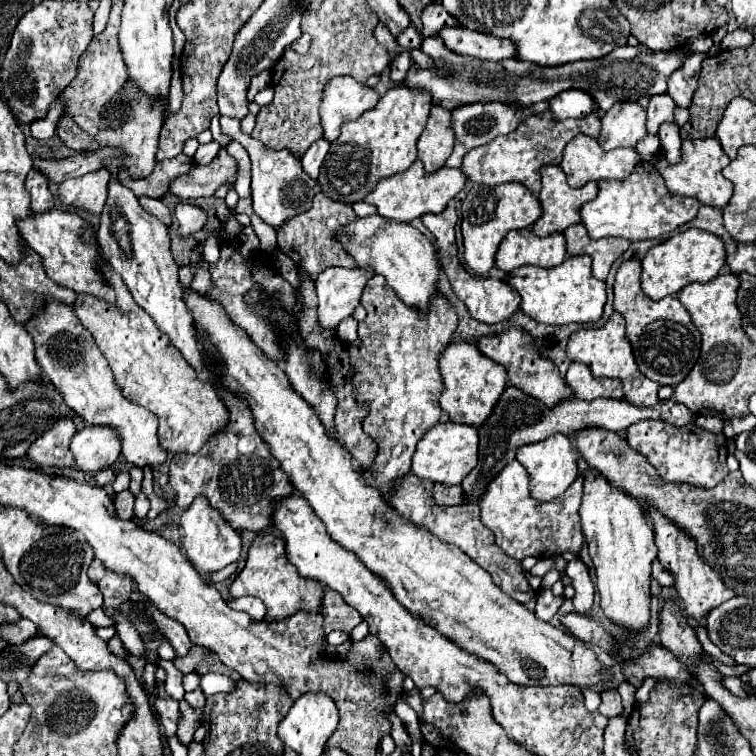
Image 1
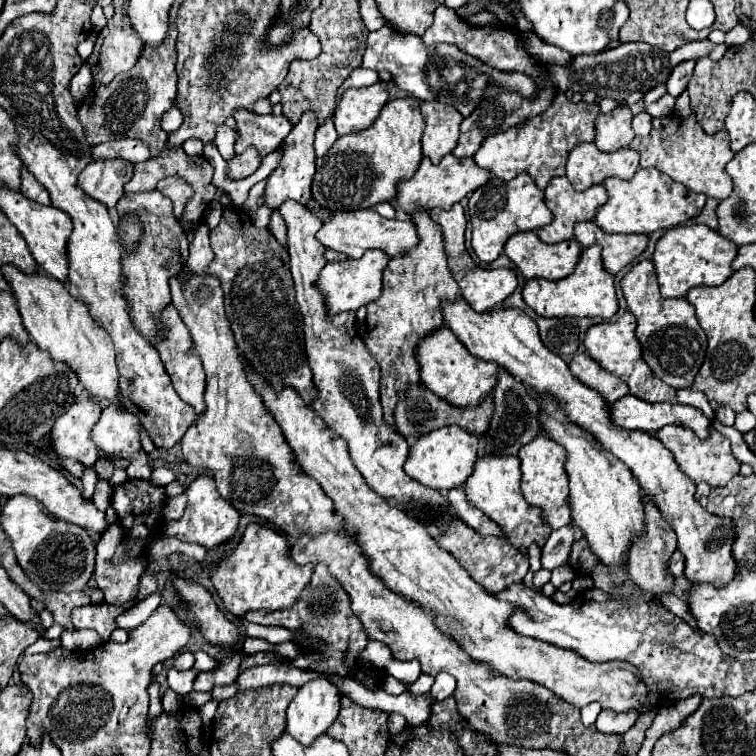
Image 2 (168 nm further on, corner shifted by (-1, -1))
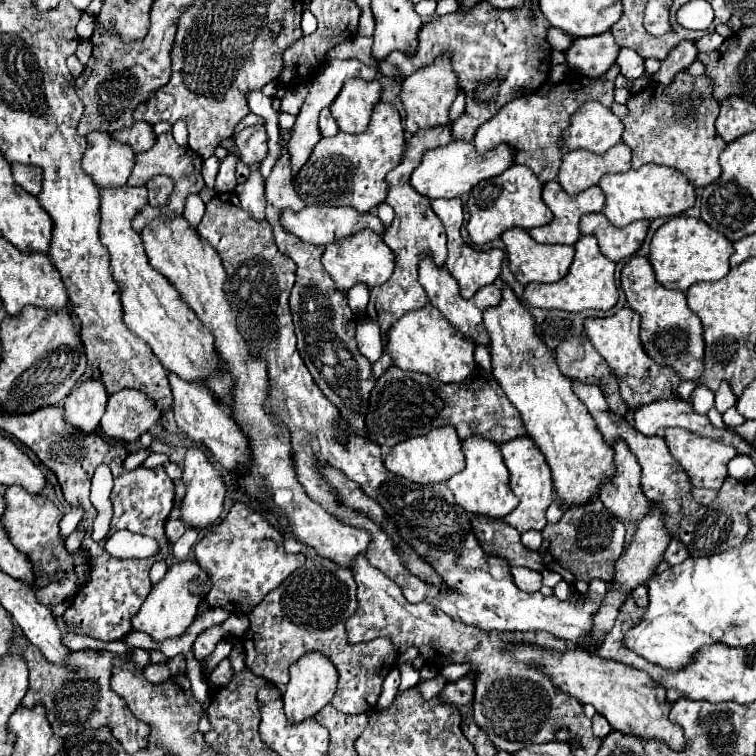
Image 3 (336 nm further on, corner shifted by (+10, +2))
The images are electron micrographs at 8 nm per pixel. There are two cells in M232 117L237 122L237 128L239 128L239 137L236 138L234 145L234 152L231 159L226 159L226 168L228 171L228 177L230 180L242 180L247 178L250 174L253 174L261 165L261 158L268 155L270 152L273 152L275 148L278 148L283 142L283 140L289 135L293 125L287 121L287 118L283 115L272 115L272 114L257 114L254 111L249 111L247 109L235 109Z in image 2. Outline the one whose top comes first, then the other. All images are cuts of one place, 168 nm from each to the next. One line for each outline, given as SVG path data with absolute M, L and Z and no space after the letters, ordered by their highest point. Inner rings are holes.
M235 109L232 117L239 128L239 137L234 145L236 154L254 146L258 155L265 157L282 144L293 128L283 115L263 115L247 109Z
M254 146L248 147L245 152L235 154L231 159L226 159L226 168L230 180L242 180L253 174L261 165L261 157L258 155L258 150Z

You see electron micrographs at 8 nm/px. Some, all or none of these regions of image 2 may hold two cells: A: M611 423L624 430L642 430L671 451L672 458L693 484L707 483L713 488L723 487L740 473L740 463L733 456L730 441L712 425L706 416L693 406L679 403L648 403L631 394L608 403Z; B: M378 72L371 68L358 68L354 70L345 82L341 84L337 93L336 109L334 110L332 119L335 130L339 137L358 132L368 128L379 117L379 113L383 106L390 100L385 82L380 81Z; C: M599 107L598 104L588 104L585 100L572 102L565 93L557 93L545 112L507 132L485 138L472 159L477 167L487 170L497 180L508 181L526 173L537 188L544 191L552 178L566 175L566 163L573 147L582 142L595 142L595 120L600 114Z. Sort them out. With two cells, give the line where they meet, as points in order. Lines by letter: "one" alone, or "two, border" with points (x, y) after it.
A: two, border (711, 424), (703, 438), (692, 429), (675, 424), (663, 425), (652, 433)
B: two, border (379, 81), (370, 85), (349, 87), (340, 96), (336, 107)
C: one

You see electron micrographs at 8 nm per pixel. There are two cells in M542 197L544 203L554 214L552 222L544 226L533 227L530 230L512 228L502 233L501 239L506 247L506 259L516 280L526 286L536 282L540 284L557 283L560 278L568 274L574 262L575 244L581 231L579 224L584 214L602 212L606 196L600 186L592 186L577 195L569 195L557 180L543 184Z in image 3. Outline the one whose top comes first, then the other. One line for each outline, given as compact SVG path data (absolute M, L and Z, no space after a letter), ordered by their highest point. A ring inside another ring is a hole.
M557 180L543 184L542 197L544 203L546 203L550 211L554 214L552 222L528 230L530 237L541 244L575 246L581 236L579 224L582 216L591 212L602 212L606 202L606 196L602 192L600 186L592 186L589 189L585 189L585 191L581 191L581 193L577 195L569 195L569 193L566 193L566 191L562 189Z
M512 228L502 233L501 239L506 247L506 259L516 280L526 286L536 282L540 284L557 283L568 274L574 262L575 246L559 244L541 244L530 237L528 230Z

